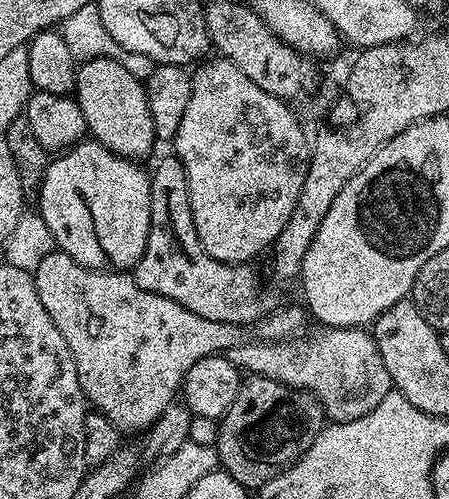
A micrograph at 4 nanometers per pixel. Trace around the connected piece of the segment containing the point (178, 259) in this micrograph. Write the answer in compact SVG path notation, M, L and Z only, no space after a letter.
M173 155L160 158L150 173L148 243L144 247L144 255L140 255L132 270L133 279L137 285L144 291L152 291L156 295L164 295L180 303L180 307L188 307L188 311L196 311L196 315L204 315L204 319L250 327L261 321L272 309L270 297L262 290L262 285L254 274L254 267L250 263L229 265L220 259L212 259L212 255L204 251L200 243L200 235L196 235L196 223L192 223L192 207L188 203L188 183L184 175L184 167L180 159Z

